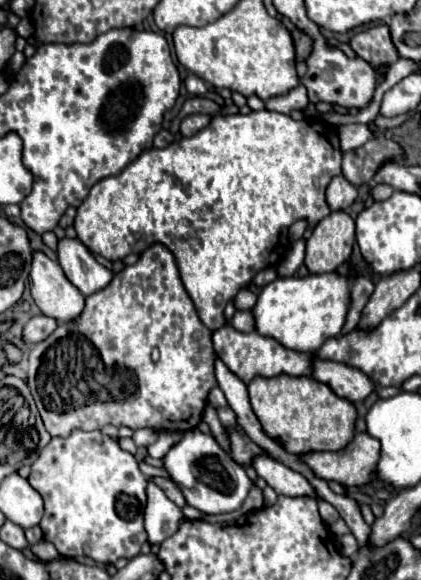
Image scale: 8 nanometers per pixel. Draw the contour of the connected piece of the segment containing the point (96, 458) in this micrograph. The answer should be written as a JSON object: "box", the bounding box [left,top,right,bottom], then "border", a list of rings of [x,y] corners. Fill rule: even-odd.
{"box":[29,430,147,564],"border":[[[73,430],[67,438],[53,438],[41,450],[41,456],[31,466],[29,476],[29,484],[41,494],[45,502],[45,514],[39,524],[45,540],[49,540],[63,556],[87,556],[101,564],[115,564],[119,558],[129,560],[137,556],[141,552],[141,546],[147,542],[147,532],[143,526],[147,482],[147,477],[139,470],[135,456],[121,450],[113,438],[101,434],[99,430]]]}

